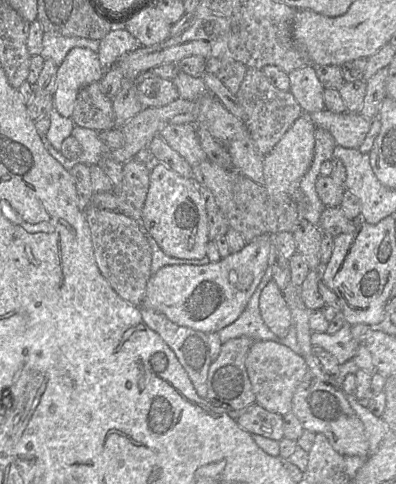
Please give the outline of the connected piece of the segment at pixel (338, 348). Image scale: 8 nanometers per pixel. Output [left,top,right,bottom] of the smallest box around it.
[311,324,359,364]

